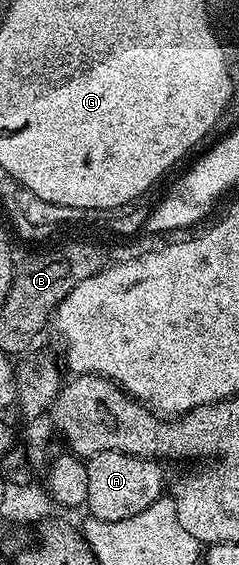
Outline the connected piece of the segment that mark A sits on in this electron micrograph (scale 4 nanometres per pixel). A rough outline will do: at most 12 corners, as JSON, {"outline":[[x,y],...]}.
{"outline":[[103,451],[85,461],[88,516],[147,512],[167,489],[158,462]]}

